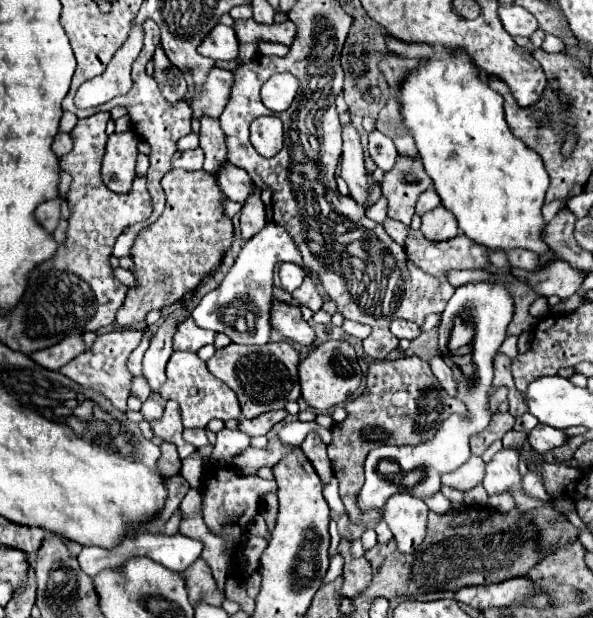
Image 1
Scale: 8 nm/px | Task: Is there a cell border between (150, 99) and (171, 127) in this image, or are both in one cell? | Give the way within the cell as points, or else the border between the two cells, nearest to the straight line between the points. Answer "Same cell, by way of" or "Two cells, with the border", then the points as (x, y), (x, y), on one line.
Same cell, by way of (168, 111)

